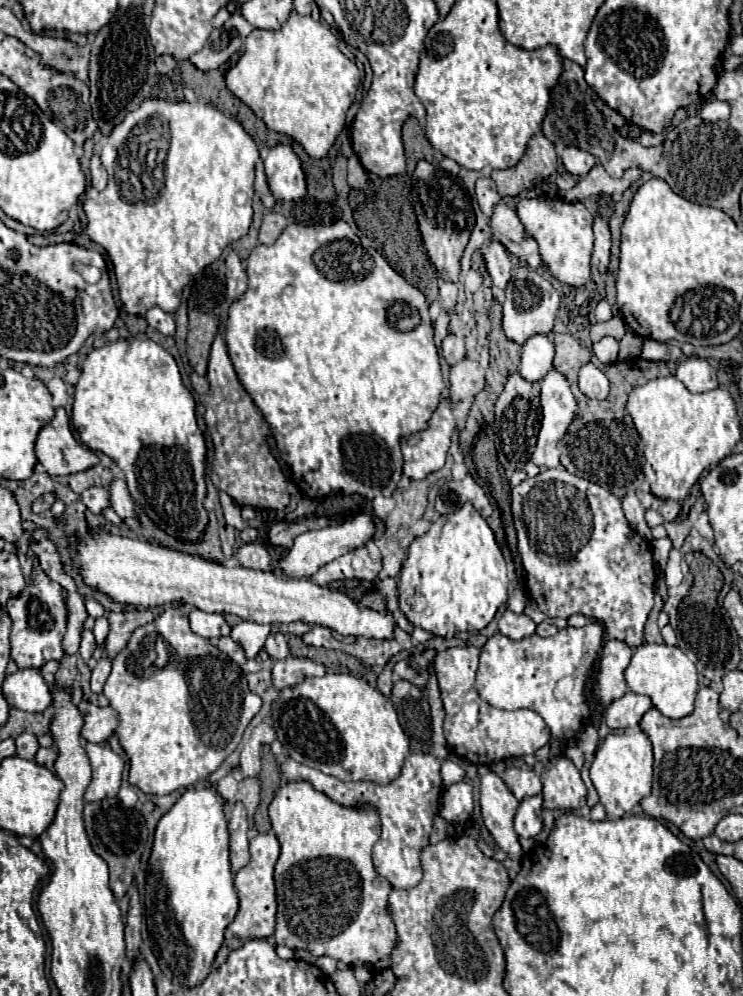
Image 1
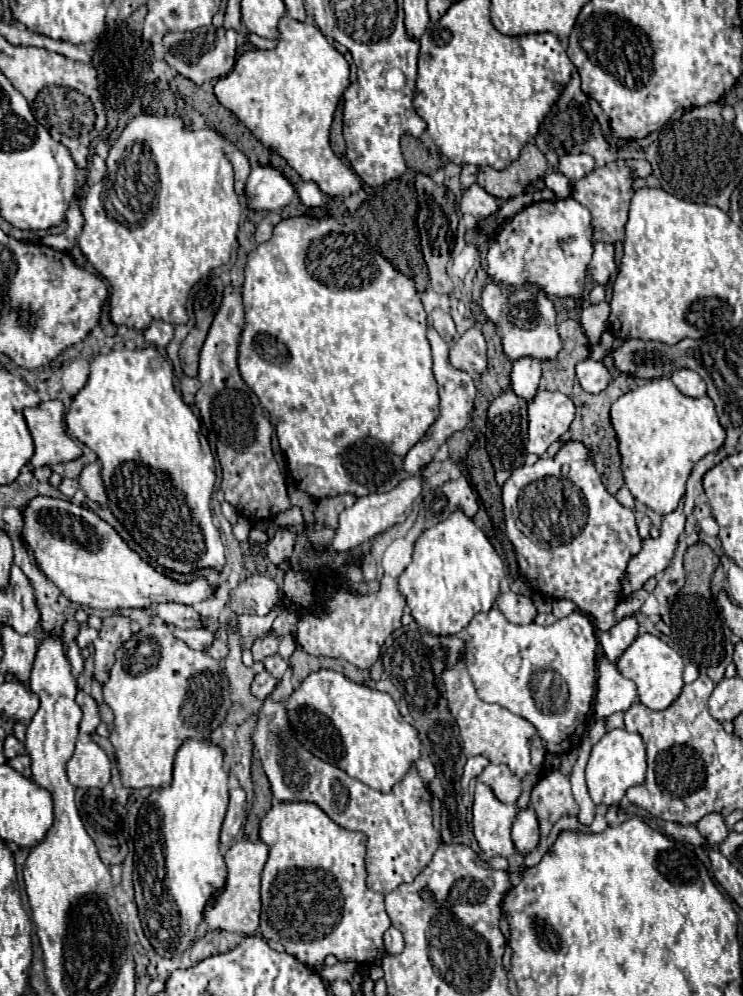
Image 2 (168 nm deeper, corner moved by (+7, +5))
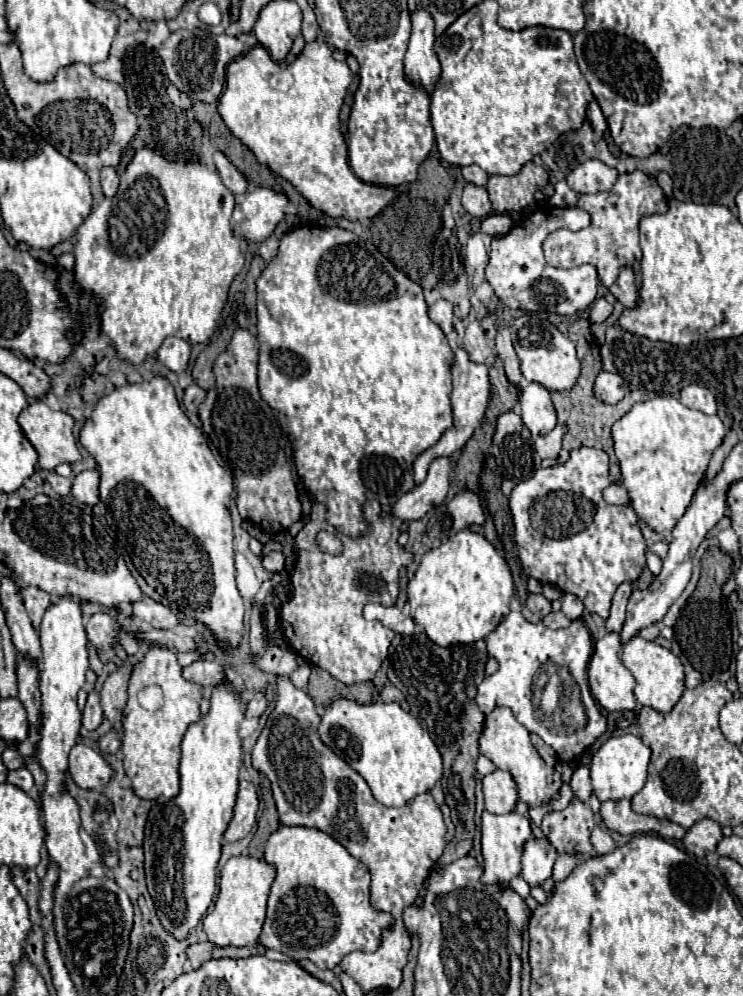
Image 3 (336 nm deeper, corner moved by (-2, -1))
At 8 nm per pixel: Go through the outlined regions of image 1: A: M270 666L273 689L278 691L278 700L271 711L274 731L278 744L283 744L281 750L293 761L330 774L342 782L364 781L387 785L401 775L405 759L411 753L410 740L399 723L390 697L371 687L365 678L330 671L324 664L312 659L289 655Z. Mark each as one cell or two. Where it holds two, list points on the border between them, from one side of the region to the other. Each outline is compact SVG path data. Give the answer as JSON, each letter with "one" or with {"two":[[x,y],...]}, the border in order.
{"A":{"two":[[329,670],[320,676],[303,678],[293,686],[285,686],[278,693]]}}

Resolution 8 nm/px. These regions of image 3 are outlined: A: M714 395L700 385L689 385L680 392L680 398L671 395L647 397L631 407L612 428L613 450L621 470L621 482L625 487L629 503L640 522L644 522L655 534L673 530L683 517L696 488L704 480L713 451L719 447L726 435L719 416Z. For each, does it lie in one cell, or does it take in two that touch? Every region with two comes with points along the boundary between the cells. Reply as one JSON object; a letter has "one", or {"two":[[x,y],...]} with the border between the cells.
{"A":{"two":[[680,398],[683,404],[691,408],[700,410],[705,414],[715,415]]}}

